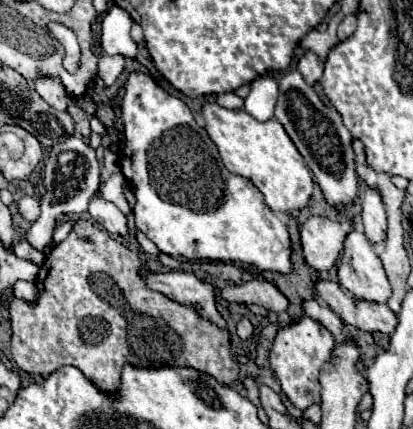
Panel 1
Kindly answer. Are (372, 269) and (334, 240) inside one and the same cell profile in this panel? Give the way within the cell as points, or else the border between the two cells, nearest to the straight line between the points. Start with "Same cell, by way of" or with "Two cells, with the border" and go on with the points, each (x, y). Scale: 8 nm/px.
Two cells, with the border (337, 267), (337, 263), (339, 262), (341, 253), (344, 249), (344, 240), (346, 239), (346, 236), (349, 233), (351, 233), (351, 231), (354, 229)

